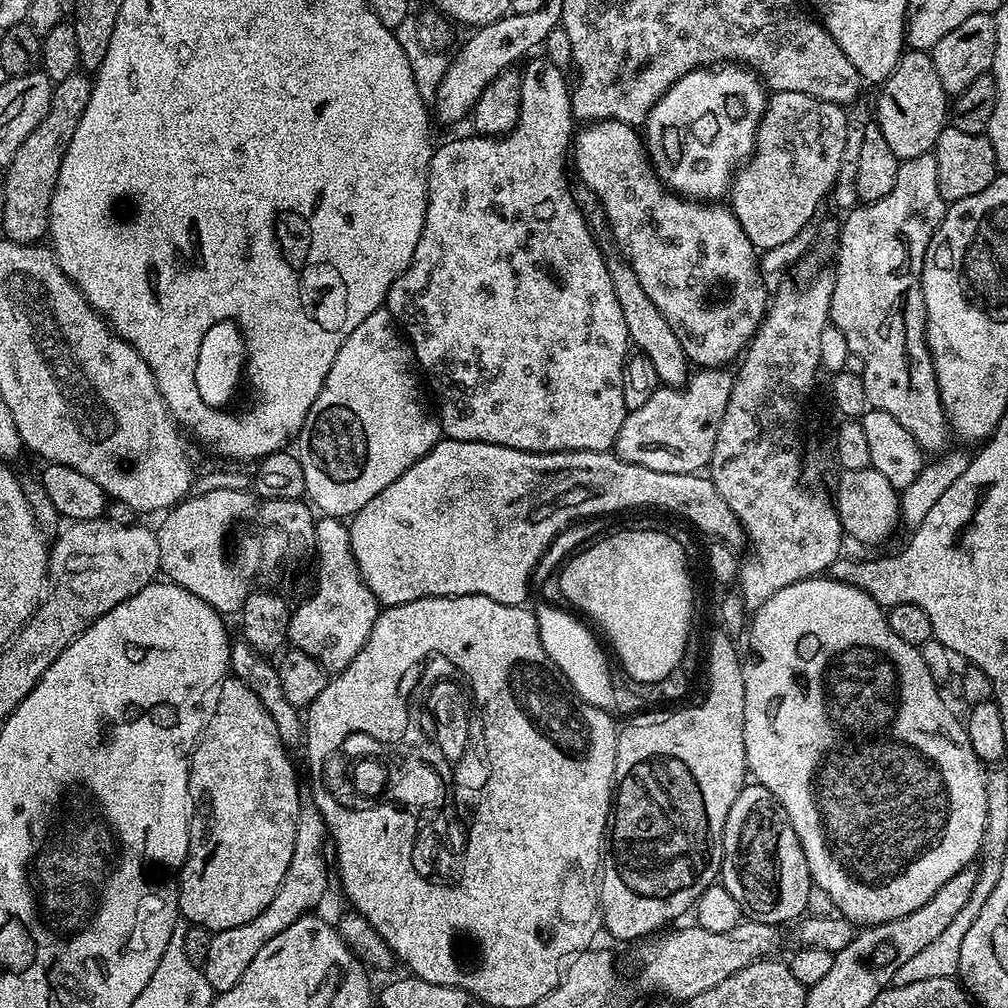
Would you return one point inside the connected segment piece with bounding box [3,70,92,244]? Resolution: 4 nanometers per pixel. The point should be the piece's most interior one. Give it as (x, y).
(32, 174)

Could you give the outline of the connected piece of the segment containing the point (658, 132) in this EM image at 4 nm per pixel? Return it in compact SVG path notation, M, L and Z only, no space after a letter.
M735 62L695 68L678 78L654 105L646 121L646 147L656 175L687 199L723 201L729 195L733 176L756 148L756 131L768 97L759 75Z

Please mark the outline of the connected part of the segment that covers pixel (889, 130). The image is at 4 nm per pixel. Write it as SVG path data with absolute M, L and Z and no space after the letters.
M924 50L905 51L879 92L875 119L896 157L902 161L932 152L950 116L950 96L938 79L931 55Z

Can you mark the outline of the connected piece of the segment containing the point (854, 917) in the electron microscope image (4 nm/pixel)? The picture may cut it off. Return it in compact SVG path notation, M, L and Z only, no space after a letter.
M824 574L811 580L799 580L774 593L761 608L755 609L746 632L747 638L748 648L752 651L752 657L749 660L747 657L744 664L747 771L755 783L766 786L766 790L770 790L770 794L774 794L776 801L784 807L786 818L794 826L794 834L798 834L802 854L806 854L806 866L810 866L813 885L826 890L836 912L857 926L885 924L918 910L930 902L932 895L946 886L958 870L969 867L981 855L988 805L985 765L977 759L967 742L952 737L952 732L959 728L961 731L961 717L959 720L940 697L940 688L932 677L931 666L924 661L923 651L910 646L910 642L902 642L902 638L890 630L885 609L874 602L870 594L847 584L845 580L833 580Z

